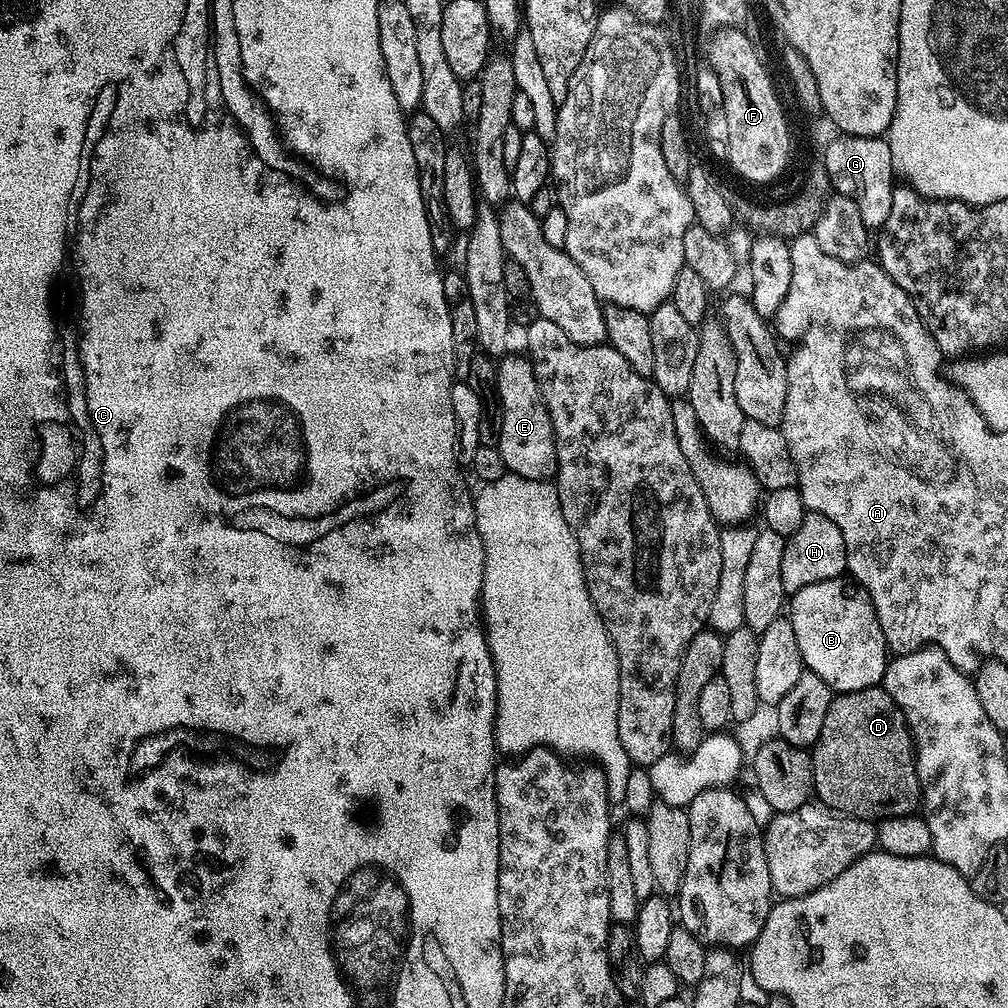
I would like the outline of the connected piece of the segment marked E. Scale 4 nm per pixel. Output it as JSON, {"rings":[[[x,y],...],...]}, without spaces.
{"rings":[[[527,355],[499,357],[496,365],[496,393],[500,395],[502,434],[498,445],[507,471],[514,476],[531,480],[551,481],[556,475],[556,439],[550,414],[534,374],[534,366]]]}

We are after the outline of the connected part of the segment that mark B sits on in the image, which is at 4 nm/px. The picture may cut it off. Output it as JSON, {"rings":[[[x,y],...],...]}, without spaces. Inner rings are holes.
{"rings":[[[841,578],[814,582],[814,586],[802,586],[802,590],[791,593],[786,618],[794,626],[794,638],[800,640],[798,650],[804,659],[805,669],[818,674],[822,682],[830,685],[833,693],[875,688],[883,681],[890,659],[888,643],[884,641],[882,626],[878,626],[878,618],[868,591],[859,584],[851,579]]]}

